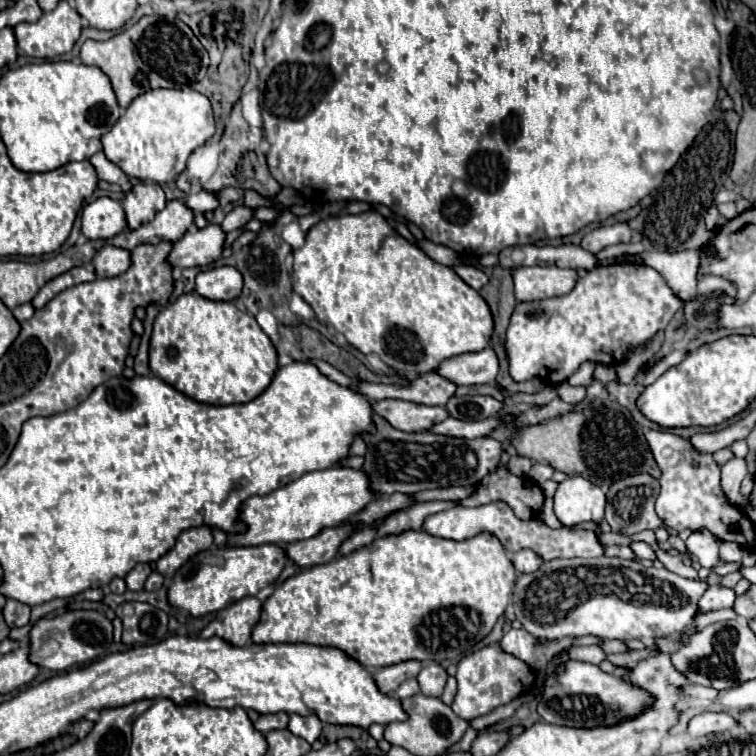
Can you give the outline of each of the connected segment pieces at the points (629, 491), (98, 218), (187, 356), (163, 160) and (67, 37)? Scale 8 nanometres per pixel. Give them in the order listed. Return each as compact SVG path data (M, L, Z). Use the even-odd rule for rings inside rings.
M649 473L629 475L617 483L613 483L607 491L607 507L605 507L605 521L621 531L623 535L635 535L645 529L657 529L663 525L661 517L655 513L655 499L659 493L659 481Z
M99 197L83 209L81 231L87 239L109 239L127 227L125 211L119 201Z
M187 293L177 297L155 317L149 345L149 367L165 383L199 403L233 405L249 403L269 387L277 371L277 351L263 329L257 325L255 317L237 309L235 303L211 301L197 293Z
M151 89L133 99L133 103L119 117L117 125L113 125L113 129L105 137L101 137L101 143L107 159L119 165L129 177L149 179L161 185L173 181L185 169L185 163L193 149L205 145L213 137L213 133L215 133L213 109L205 95L189 89Z
M67 1L43 13L35 23L21 23L15 29L17 47L29 57L53 59L69 53L81 33L81 17Z

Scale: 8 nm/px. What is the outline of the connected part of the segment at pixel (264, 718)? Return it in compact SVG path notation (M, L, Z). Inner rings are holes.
M269 713L269 715L261 715L259 721L255 723L255 727L261 731L261 733L267 733L267 731L273 731L273 729L285 729L289 723L289 715L287 713Z

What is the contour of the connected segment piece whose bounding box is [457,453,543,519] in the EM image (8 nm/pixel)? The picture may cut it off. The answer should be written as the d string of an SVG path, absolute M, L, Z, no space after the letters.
M503 453L497 469L493 473L487 473L479 481L473 495L457 503L467 505L467 507L477 507L489 501L505 501L521 519L539 515L541 505L543 505L541 487L529 477L517 477L509 473L507 461L509 461L509 453Z

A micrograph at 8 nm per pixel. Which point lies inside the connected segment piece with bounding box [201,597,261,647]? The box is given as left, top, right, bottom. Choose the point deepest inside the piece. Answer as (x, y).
(234, 624)

